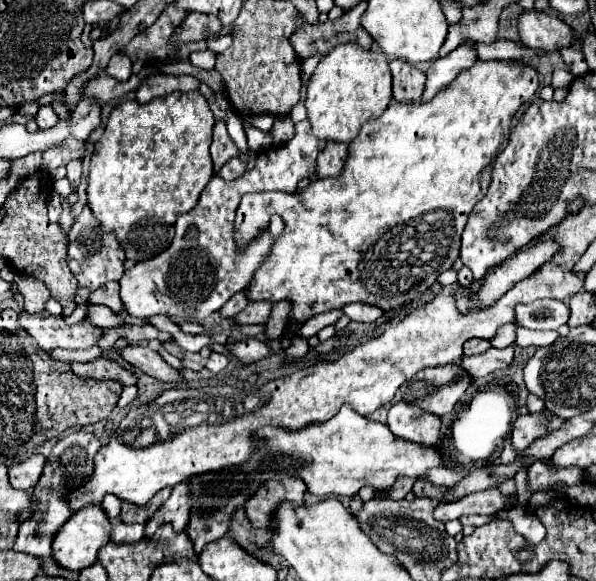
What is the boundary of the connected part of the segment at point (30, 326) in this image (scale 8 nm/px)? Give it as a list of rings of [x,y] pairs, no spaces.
[[[46,311],[42,313],[20,313],[20,327],[32,335],[40,349],[90,349],[102,337],[102,329],[94,327],[88,319],[76,325],[68,325],[64,317],[54,317]]]

